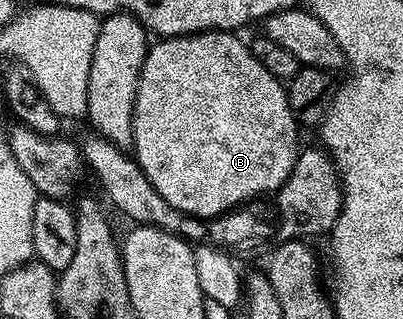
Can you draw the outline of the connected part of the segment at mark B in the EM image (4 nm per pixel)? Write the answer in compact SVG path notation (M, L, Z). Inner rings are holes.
M207 30L199 34L180 34L178 38L161 38L154 46L152 43L146 49L145 59L141 65L139 88L133 109L132 157L136 158L147 180L155 184L155 192L159 192L159 196L163 196L167 204L179 208L184 214L193 215L194 218L215 218L258 196L272 195L287 180L299 153L299 145L297 146L299 127L289 107L289 91L286 83L280 78L271 76L271 72L267 72L267 68L263 68L263 64L255 60L252 49L246 43L244 46L237 37L238 35L233 32Z

